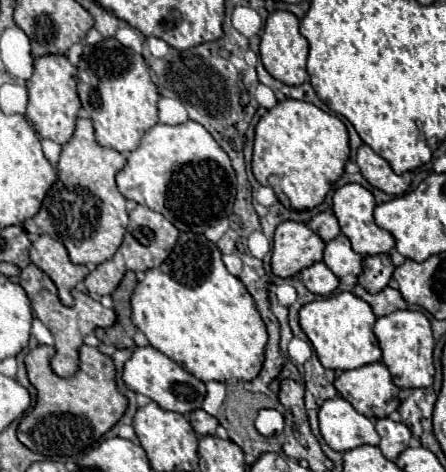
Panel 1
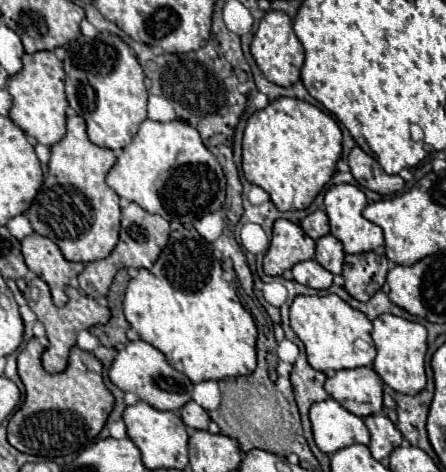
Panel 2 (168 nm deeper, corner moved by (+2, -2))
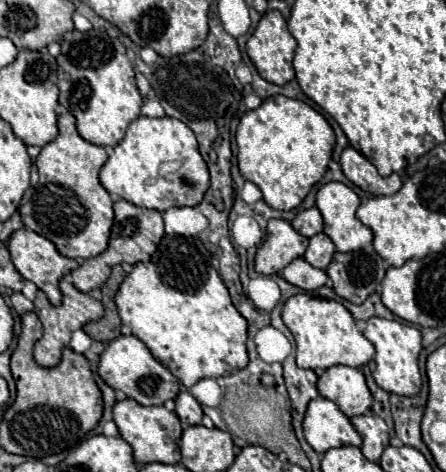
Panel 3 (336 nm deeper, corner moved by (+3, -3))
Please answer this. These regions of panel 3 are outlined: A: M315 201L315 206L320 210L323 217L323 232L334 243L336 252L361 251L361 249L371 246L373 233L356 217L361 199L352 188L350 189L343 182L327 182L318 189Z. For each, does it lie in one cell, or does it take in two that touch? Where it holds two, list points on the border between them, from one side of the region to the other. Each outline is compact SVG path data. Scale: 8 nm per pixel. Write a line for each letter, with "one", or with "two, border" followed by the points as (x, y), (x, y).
A: one

